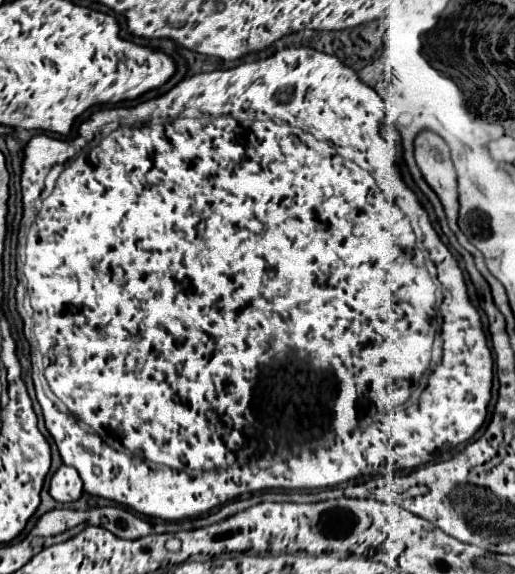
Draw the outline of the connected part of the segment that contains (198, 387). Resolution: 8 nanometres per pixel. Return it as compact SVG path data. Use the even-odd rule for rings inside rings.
M283 47L265 59L247 61L233 69L197 73L179 81L167 93L141 103L133 107L97 109L79 125L77 135L67 139L55 139L45 133L33 135L23 149L25 157L21 163L23 213L31 217L31 227L21 226L29 228L25 247L27 261L23 267L27 281L20 280L16 287L16 308L25 321L23 333L31 345L32 379L37 401L43 407L45 427L53 435L63 463L79 471L83 489L87 493L131 507L149 517L175 521L207 513L213 507L221 507L221 503L227 503L243 494L275 489L276 493L289 493L289 489L325 489L349 479L379 475L381 467L415 469L435 461L437 453L447 451L449 445L457 447L479 431L487 417L487 405L491 401L493 387L493 357L487 347L481 317L469 301L463 271L459 269L451 251L439 241L429 215L415 201L415 207L419 207L417 215L411 203L403 199L401 193L409 193L410 188L400 174L395 153L381 137L385 103L373 87L359 79L357 71L347 67L335 55L327 55L311 47ZM187 109L195 113L223 115L201 115L185 119L183 113ZM109 121L117 121L121 125L103 137L97 145L89 147L87 143ZM275 121L285 121L289 125ZM338 147L351 147L357 153L365 153L371 171L359 167L355 161L341 157L346 156L346 151ZM65 161L69 163L59 175L53 193L43 199L43 205L35 215L33 199L37 199L37 195L43 191L47 171L53 165ZM425 259L437 265L439 281L443 287L443 303L439 307L443 317L443 357L441 363L437 363L431 371L419 401L411 401L411 393L419 385L421 377L429 371L435 335L433 321L437 313L437 285L425 267ZM443 395L453 395L453 401L443 405ZM377 413L385 419L377 419ZM235 467L241 473L213 473L229 471Z

